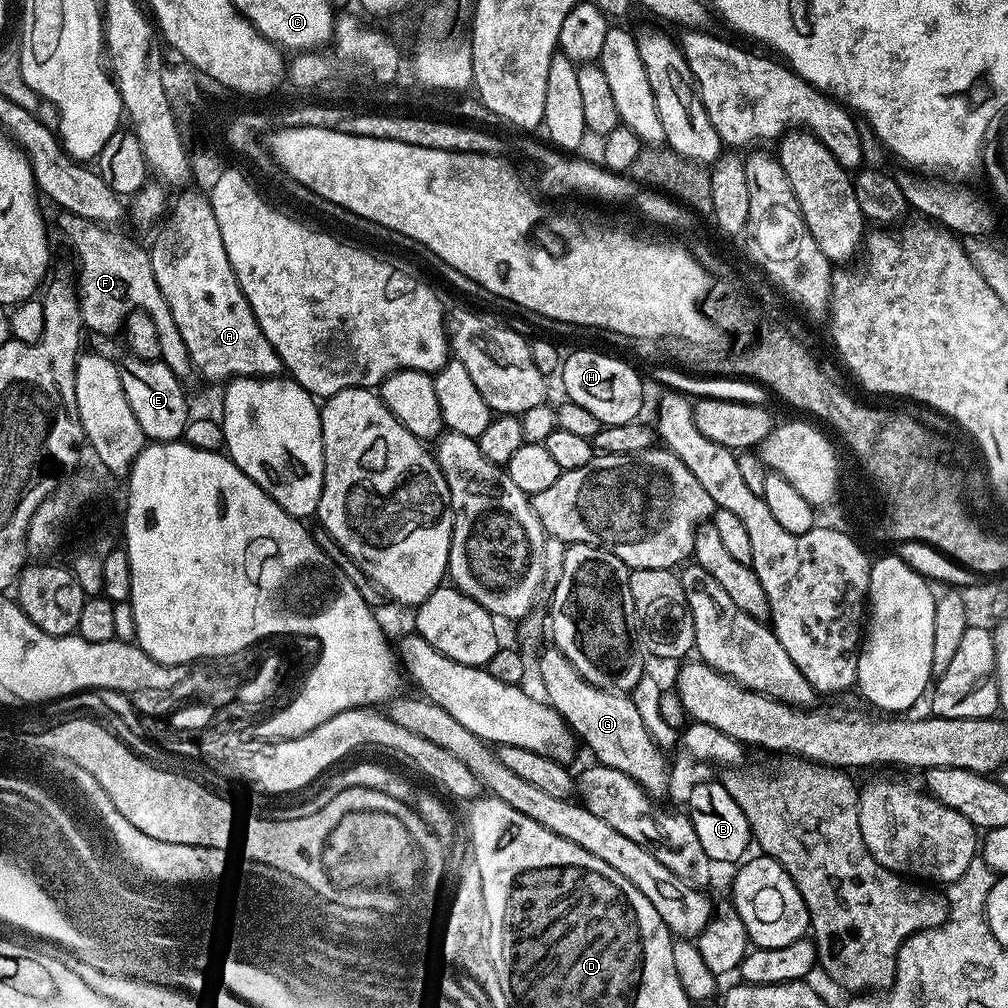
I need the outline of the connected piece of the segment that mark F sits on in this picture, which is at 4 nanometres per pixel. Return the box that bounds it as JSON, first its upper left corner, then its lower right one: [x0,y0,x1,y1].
[59,211,194,382]

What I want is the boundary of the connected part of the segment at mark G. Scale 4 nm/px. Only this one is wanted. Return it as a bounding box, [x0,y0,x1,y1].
[540,646,672,798]

